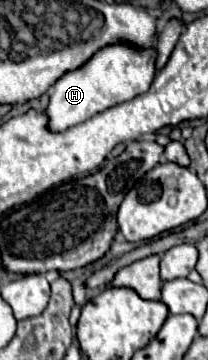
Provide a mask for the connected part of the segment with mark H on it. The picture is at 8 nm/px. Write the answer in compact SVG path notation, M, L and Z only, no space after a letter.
M122 40L100 48L88 62L80 68L66 72L50 92L50 104L46 114L50 118L48 128L54 132L68 130L76 124L86 122L94 114L112 108L116 104L128 102L138 94L144 94L156 74L156 46L154 48L136 48L134 44Z

